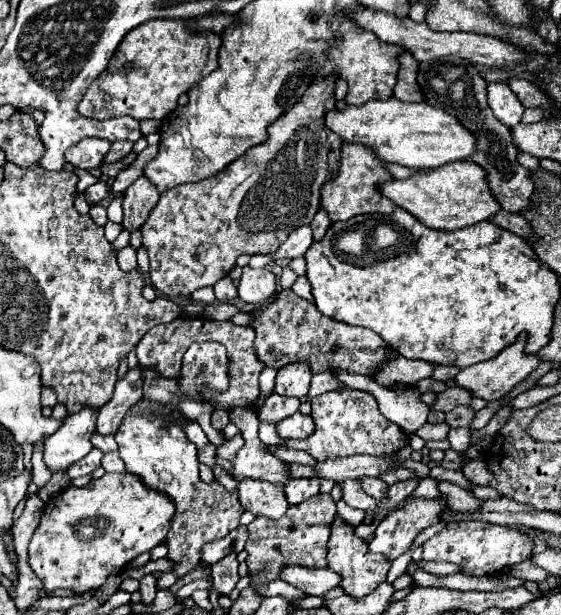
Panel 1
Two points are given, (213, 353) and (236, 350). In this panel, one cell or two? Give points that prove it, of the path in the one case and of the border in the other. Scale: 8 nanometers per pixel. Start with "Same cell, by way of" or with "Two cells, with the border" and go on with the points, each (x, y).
Two cells, with the border (186, 353), (193, 343), (217, 342), (224, 345), (227, 350), (227, 357), (230, 359), (230, 365), (228, 366), (230, 379)

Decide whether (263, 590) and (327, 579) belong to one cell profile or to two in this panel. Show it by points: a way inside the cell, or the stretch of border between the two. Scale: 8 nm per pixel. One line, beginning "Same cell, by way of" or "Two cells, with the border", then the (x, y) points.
Two cells, with the border (279, 578), (285, 581), (285, 583), (290, 583), (293, 587), (302, 589), (304, 592), (307, 592), (308, 595)

